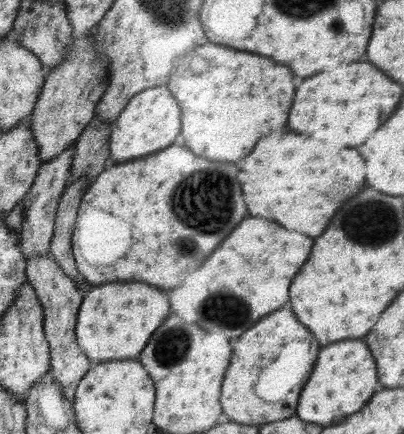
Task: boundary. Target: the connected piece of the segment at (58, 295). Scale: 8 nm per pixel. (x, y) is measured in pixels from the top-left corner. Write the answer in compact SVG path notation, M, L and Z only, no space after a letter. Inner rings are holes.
M50 250L48 253L36 253L27 260L27 277L27 282L34 285L45 311L44 326L51 344L51 374L55 376L55 380L58 380L64 395L75 404L77 388L86 376L86 372L92 368L90 358L82 352L77 336L76 318L84 294L78 286L78 281L64 273L64 269L60 267Z

